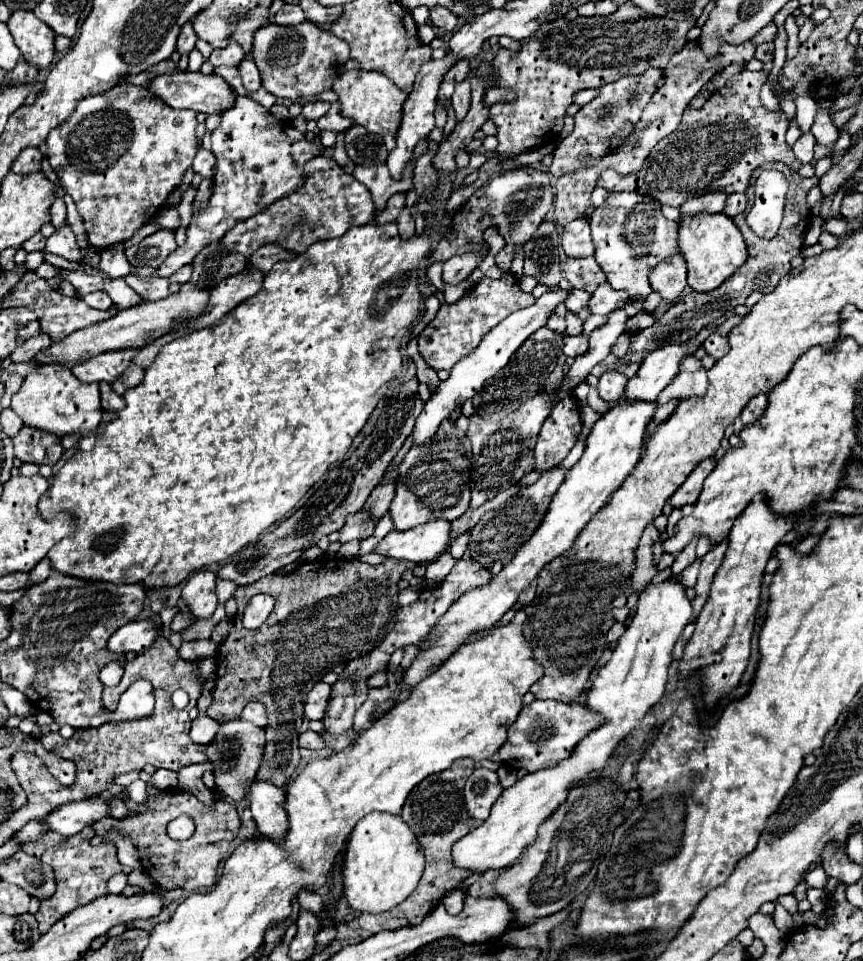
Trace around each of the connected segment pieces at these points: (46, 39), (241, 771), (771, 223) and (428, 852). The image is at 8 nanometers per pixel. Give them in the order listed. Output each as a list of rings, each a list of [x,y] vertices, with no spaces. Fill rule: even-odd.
[[[15,11],[7,25],[23,59],[37,69],[47,69],[55,57],[55,33],[31,11]]]
[[[239,719],[229,721],[227,725],[229,727],[221,729],[217,733],[217,737],[213,739],[213,743],[207,747],[207,757],[215,765],[215,769],[213,769],[215,787],[219,791],[223,791],[225,797],[229,797],[231,801],[239,801],[245,795],[243,787],[247,785],[249,779],[255,777],[255,773],[259,769],[263,747],[265,747],[265,731],[257,725],[245,725]]]
[[[763,171],[755,181],[753,205],[747,213],[747,225],[763,239],[777,235],[783,217],[787,179],[781,171]]]
[[[459,759],[447,771],[427,777],[417,787],[413,787],[413,791],[409,793],[409,797],[403,805],[403,811],[401,811],[401,819],[415,833],[419,845],[423,847],[427,863],[425,863],[425,871],[423,871],[423,877],[417,885],[417,889],[401,905],[393,907],[389,913],[375,915],[377,933],[385,931],[385,929],[399,929],[399,927],[407,927],[407,925],[417,925],[441,903],[441,899],[449,891],[457,889],[471,875],[471,873],[465,873],[463,869],[455,867],[453,857],[451,857],[453,843],[459,841],[461,837],[465,837],[473,829],[473,819],[467,815],[465,801],[463,801],[465,777],[471,771],[473,771],[473,761]]]

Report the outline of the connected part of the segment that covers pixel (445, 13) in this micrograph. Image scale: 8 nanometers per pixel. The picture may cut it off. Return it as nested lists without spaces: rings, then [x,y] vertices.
[[[437,7],[437,9],[431,9],[431,23],[437,27],[437,29],[441,29],[441,31],[447,31],[447,33],[451,33],[451,31],[455,31],[455,27],[457,27],[457,17],[449,11],[449,9],[445,9],[445,7]]]

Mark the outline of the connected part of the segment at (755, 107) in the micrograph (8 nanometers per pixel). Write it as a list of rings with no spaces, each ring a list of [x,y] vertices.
[[[741,71],[741,73],[733,75],[719,93],[715,93],[707,99],[707,103],[701,109],[685,109],[681,125],[669,137],[665,137],[661,143],[657,143],[657,149],[653,149],[653,153],[649,153],[649,157],[647,157],[645,165],[639,169],[639,173],[621,177],[607,169],[599,177],[597,185],[605,187],[607,191],[647,193],[661,205],[681,207],[689,197],[699,197],[709,191],[743,193],[749,185],[751,171],[767,161],[783,161],[793,171],[797,171],[801,167],[801,163],[795,159],[791,147],[787,147],[787,143],[785,143],[785,131],[789,127],[785,115],[781,111],[771,113],[761,105],[759,91],[765,81],[767,81],[767,75],[761,71]]]

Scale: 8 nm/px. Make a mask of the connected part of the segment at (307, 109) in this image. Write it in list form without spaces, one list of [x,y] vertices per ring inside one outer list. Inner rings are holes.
[[[315,101],[315,103],[309,103],[309,105],[303,105],[303,117],[307,121],[317,121],[319,117],[323,117],[327,111],[329,111],[329,103],[323,103],[323,101]]]

